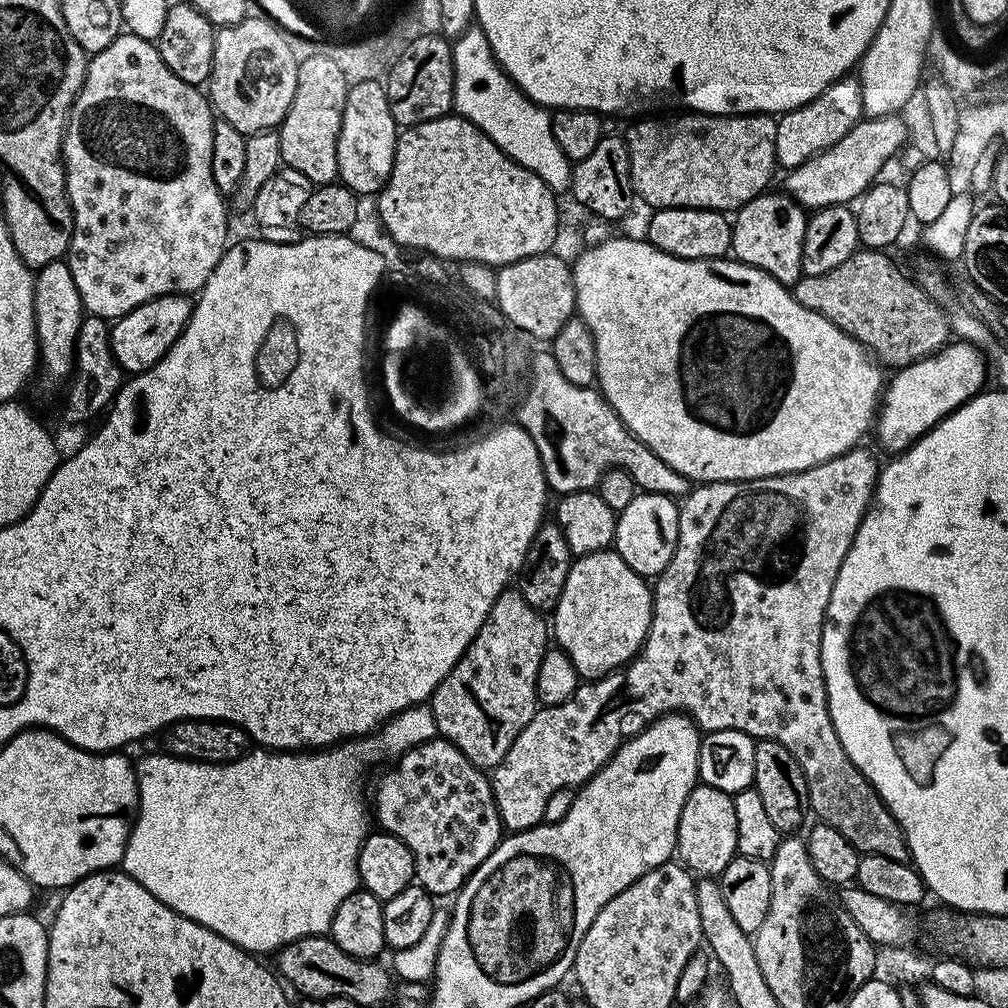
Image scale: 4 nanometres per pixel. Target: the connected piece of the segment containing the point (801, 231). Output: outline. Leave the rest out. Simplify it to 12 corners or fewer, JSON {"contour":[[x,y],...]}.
{"contour":[[769,190],[736,209],[731,255],[791,286],[809,213]]}

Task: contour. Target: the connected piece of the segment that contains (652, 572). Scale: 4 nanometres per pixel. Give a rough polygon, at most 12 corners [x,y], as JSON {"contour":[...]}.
{"contour":[[640,492],[616,518],[614,551],[655,578],[674,558],[680,510]]}

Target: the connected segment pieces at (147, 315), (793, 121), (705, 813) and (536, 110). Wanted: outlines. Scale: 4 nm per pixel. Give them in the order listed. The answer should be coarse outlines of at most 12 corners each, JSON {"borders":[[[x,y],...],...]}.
{"borders":[[[159,296],[111,325],[114,358],[145,372],[178,342],[194,304]],[[859,79],[836,80],[776,122],[776,163],[802,166],[864,116]],[[696,783],[675,855],[716,878],[738,855],[733,793]],[[473,26],[452,44],[455,115],[550,191],[572,186],[552,112]]]}

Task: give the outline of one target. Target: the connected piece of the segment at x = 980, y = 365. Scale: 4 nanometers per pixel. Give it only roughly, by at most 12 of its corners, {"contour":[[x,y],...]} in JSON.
{"contour":[[956,340],[899,369],[874,430],[904,452],[979,395],[988,362]]}

